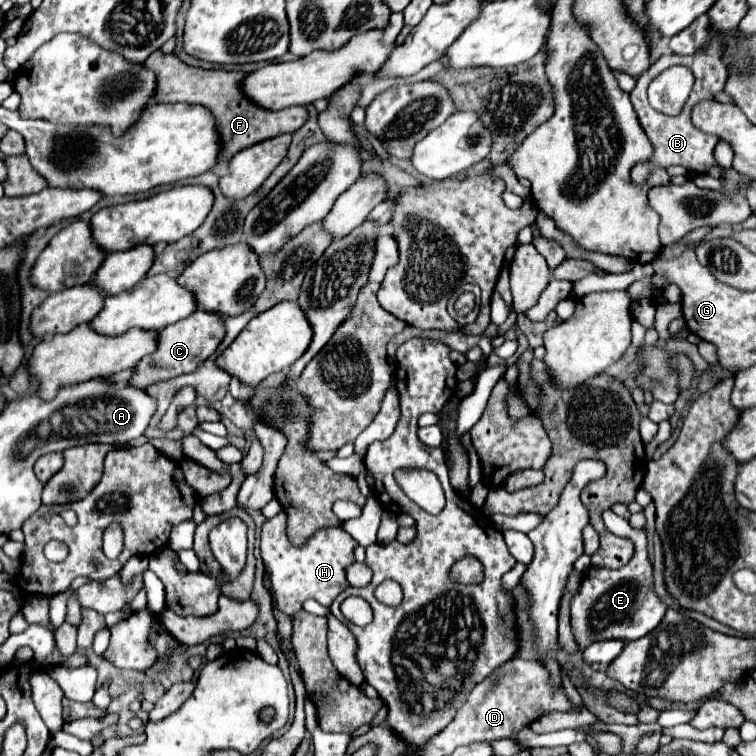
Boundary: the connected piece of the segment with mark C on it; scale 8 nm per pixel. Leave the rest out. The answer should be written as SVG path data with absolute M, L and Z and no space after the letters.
M195 310L189 318L183 318L175 324L167 326L165 330L161 330L161 334L157 336L155 354L149 354L147 358L143 358L141 362L135 364L133 378L129 380L129 386L145 390L151 384L193 372L203 360L207 360L215 352L215 348L219 346L223 336L225 336L225 326L223 326L219 316Z

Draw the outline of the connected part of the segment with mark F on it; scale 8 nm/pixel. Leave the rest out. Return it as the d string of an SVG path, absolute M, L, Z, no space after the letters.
M161 50L153 52L143 66L155 74L157 88L155 88L155 102L189 102L189 104L201 104L215 116L219 142L221 142L221 162L229 162L237 152L241 152L247 146L253 146L261 140L279 136L283 132L295 132L303 122L307 120L305 106L291 106L279 112L261 110L257 106L251 106L247 98L243 98L239 90L239 82L245 76L245 72L227 72L227 70L203 70L193 68L181 62L175 54L163 54Z

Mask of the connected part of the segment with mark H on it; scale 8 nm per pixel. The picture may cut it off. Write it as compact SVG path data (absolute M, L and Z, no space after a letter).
M279 512L263 524L261 532L261 556L269 570L271 584L279 608L285 614L295 614L307 598L317 600L323 606L331 606L333 600L349 586L345 578L345 566L353 562L353 548L357 542L341 528L321 528L303 546L293 546L287 536L287 514Z

